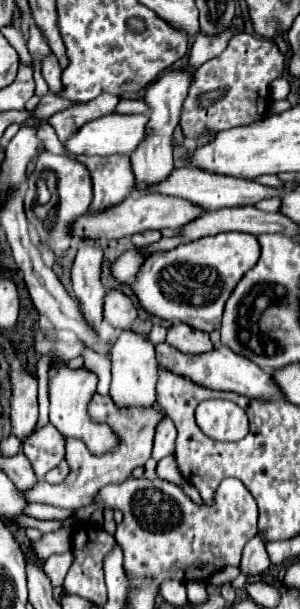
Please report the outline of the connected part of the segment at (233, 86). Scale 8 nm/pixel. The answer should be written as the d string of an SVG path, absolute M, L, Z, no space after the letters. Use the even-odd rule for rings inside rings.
M244 31L234 35L222 55L206 61L196 69L194 91L188 93L182 107L182 135L186 139L198 139L208 131L222 131L234 125L260 121L268 115L270 83L282 75L284 55L278 51L272 39L256 37Z

